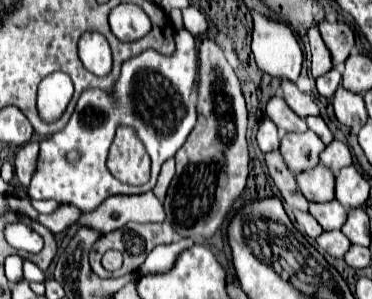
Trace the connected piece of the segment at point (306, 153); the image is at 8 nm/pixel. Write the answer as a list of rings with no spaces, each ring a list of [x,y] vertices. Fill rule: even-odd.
[[[313,131],[307,133],[285,133],[281,137],[281,155],[287,163],[287,167],[291,169],[293,175],[299,175],[303,171],[309,171],[313,167],[317,167],[319,155],[323,153],[325,145],[321,143],[321,139],[317,135],[313,135]]]

